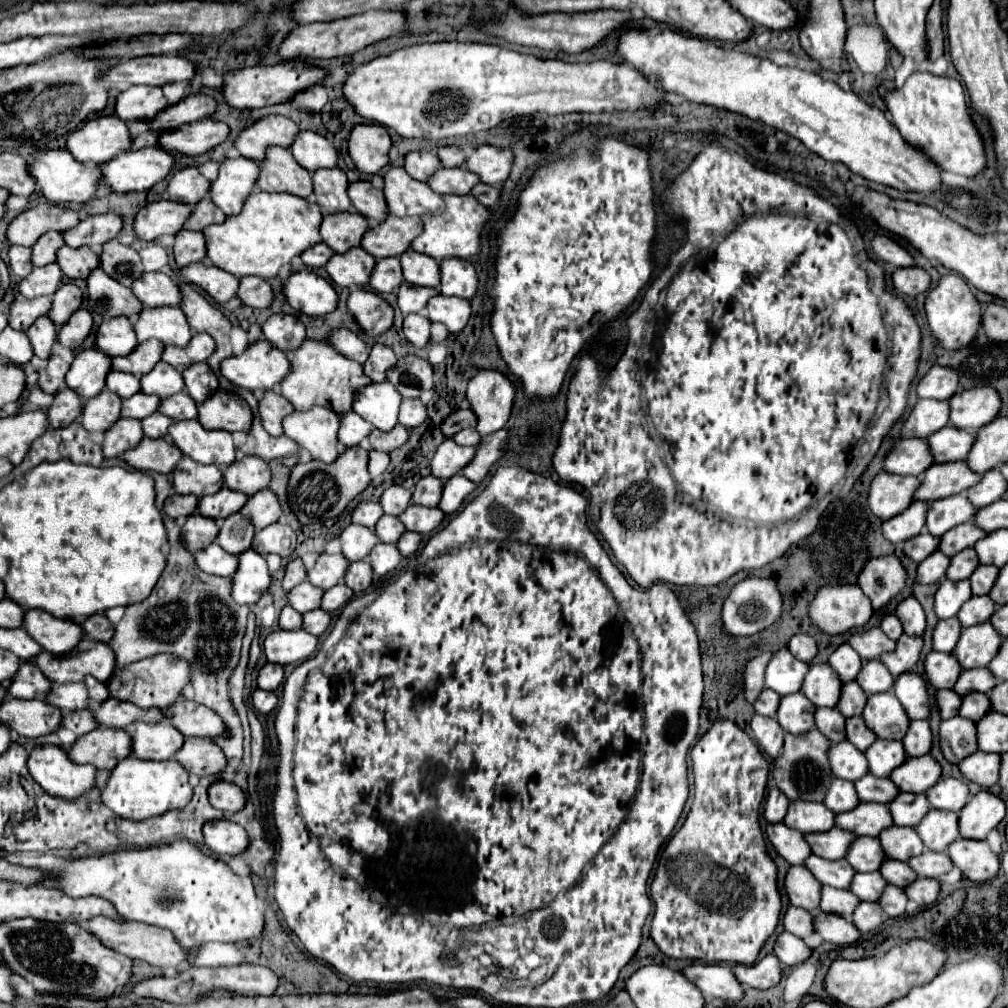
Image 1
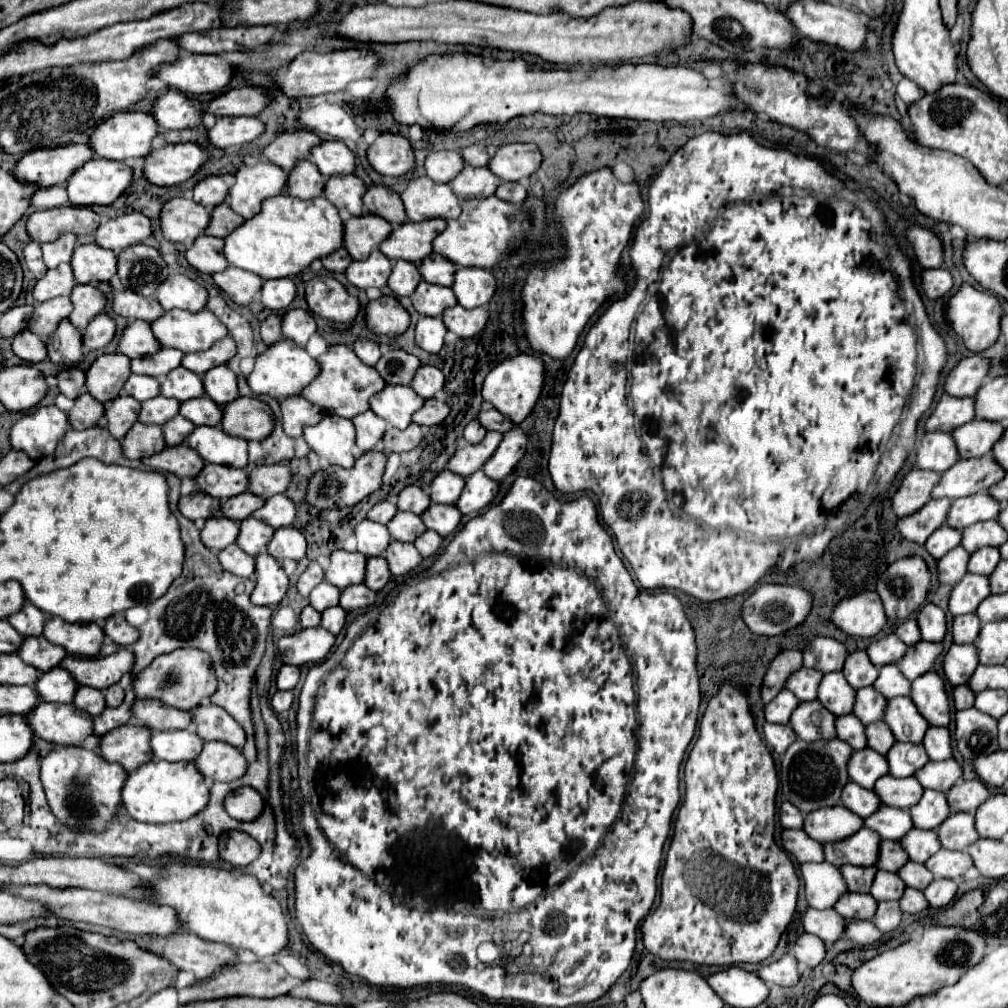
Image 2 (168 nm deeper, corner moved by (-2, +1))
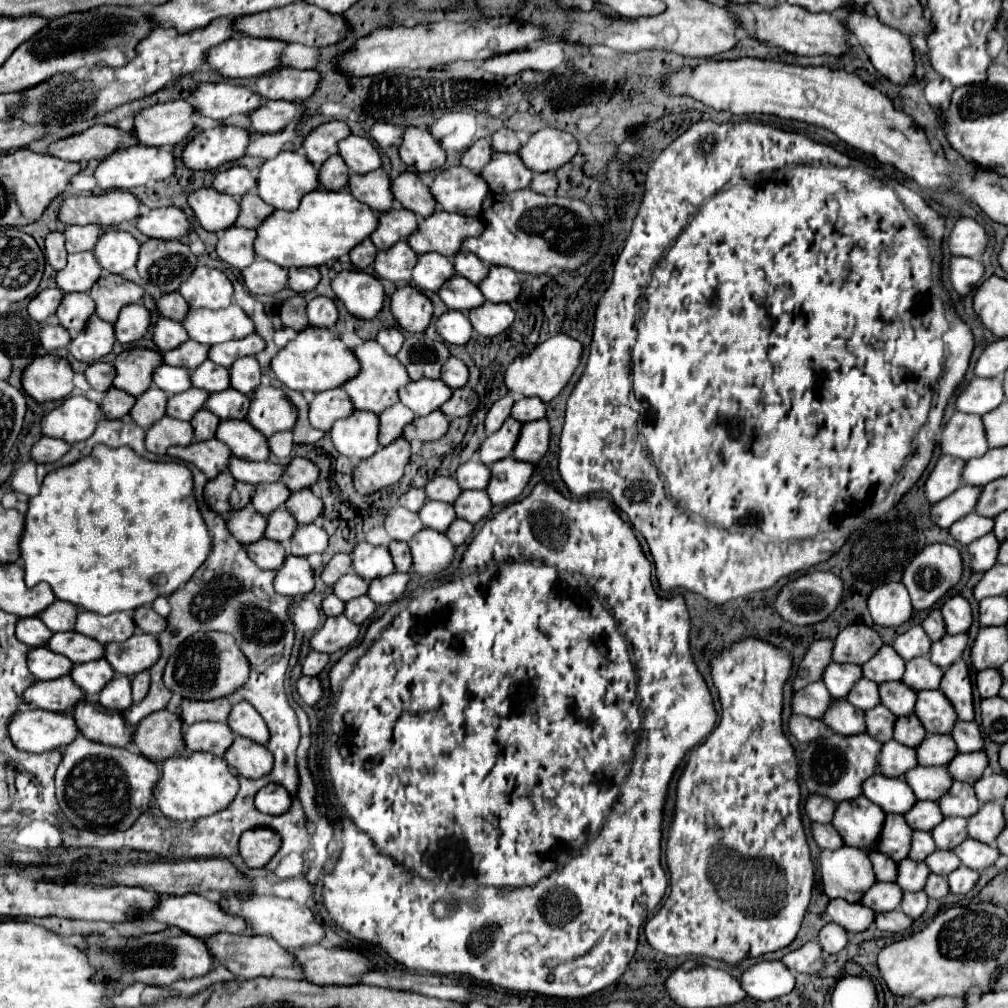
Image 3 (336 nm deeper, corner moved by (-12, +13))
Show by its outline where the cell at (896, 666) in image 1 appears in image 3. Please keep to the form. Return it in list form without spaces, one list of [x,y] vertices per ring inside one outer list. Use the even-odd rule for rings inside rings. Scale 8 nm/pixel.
[[[956,634],[956,636],[944,636],[942,640],[932,644],[930,650],[930,660],[940,666],[940,668],[948,668],[952,666],[958,658],[962,658],[964,650],[968,648],[968,636],[966,634]]]

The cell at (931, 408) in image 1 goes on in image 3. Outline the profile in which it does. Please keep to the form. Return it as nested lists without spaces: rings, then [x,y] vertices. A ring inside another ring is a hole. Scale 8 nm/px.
[[[974,378],[956,398],[956,410],[966,414],[988,414],[1004,402],[1000,378]]]

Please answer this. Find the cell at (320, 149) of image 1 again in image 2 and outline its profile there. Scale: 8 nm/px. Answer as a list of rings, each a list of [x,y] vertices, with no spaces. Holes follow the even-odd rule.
[[[322,140],[312,148],[310,160],[318,166],[322,176],[332,174],[352,174],[354,172],[354,154],[340,140]]]

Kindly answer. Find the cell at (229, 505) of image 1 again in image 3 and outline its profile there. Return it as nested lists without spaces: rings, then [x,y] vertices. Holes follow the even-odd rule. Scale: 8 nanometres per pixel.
[[[284,482],[258,484],[258,486],[256,486],[256,494],[254,494],[254,498],[252,498],[252,506],[254,506],[260,514],[268,516],[270,512],[282,508],[282,506],[286,504],[286,500],[288,500],[290,494],[292,494],[292,492],[286,488]]]

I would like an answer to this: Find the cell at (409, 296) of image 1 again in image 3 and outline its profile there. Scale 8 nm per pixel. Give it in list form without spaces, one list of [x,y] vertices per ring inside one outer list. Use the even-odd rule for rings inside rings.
[[[454,276],[452,280],[448,280],[440,290],[440,298],[450,310],[460,312],[480,308],[486,302],[480,288],[470,280],[464,280],[464,276]]]

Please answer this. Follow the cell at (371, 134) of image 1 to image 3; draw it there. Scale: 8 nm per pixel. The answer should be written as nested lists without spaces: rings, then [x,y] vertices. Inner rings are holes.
[[[408,128],[400,144],[400,158],[416,172],[430,172],[444,166],[446,152],[426,128]]]

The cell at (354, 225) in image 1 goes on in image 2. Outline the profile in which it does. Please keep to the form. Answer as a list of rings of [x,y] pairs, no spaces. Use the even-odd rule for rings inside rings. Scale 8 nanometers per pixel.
[[[376,214],[352,216],[344,220],[344,248],[352,260],[366,260],[390,232],[390,222]]]

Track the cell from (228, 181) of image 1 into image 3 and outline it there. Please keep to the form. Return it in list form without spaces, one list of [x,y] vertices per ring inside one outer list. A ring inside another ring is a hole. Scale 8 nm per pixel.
[[[284,150],[280,152],[276,158],[266,160],[264,166],[260,168],[258,174],[258,194],[264,202],[268,202],[274,208],[282,208],[282,210],[296,210],[300,206],[300,200],[304,194],[318,190],[320,182],[318,182],[318,170],[306,160],[304,154],[298,152],[290,152]]]

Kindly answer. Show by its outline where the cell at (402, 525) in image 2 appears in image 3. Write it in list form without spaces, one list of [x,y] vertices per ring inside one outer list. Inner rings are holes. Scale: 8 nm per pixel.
[[[426,502],[424,508],[418,512],[418,516],[424,522],[424,526],[434,528],[438,532],[446,532],[448,524],[452,524],[458,518],[454,506],[446,502]]]

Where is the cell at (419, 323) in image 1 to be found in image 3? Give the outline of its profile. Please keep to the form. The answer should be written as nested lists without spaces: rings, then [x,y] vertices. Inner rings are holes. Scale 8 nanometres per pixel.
[[[448,310],[446,314],[442,314],[436,320],[436,330],[448,344],[464,346],[472,338],[470,320],[464,312],[458,312],[458,310]]]

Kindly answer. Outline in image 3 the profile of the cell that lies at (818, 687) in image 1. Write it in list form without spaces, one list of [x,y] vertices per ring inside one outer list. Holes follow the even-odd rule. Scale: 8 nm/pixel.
[[[862,678],[860,682],[856,682],[856,686],[852,688],[852,692],[846,698],[850,704],[854,704],[860,710],[868,710],[868,708],[876,708],[880,704],[880,692],[878,692],[878,684],[872,680]]]

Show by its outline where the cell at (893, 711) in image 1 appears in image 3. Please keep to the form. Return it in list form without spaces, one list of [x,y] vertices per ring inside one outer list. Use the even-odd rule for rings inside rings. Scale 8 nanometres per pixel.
[[[920,690],[916,702],[916,716],[924,724],[926,732],[934,734],[950,734],[952,724],[956,724],[958,716],[952,708],[952,702],[944,698],[940,690]]]

